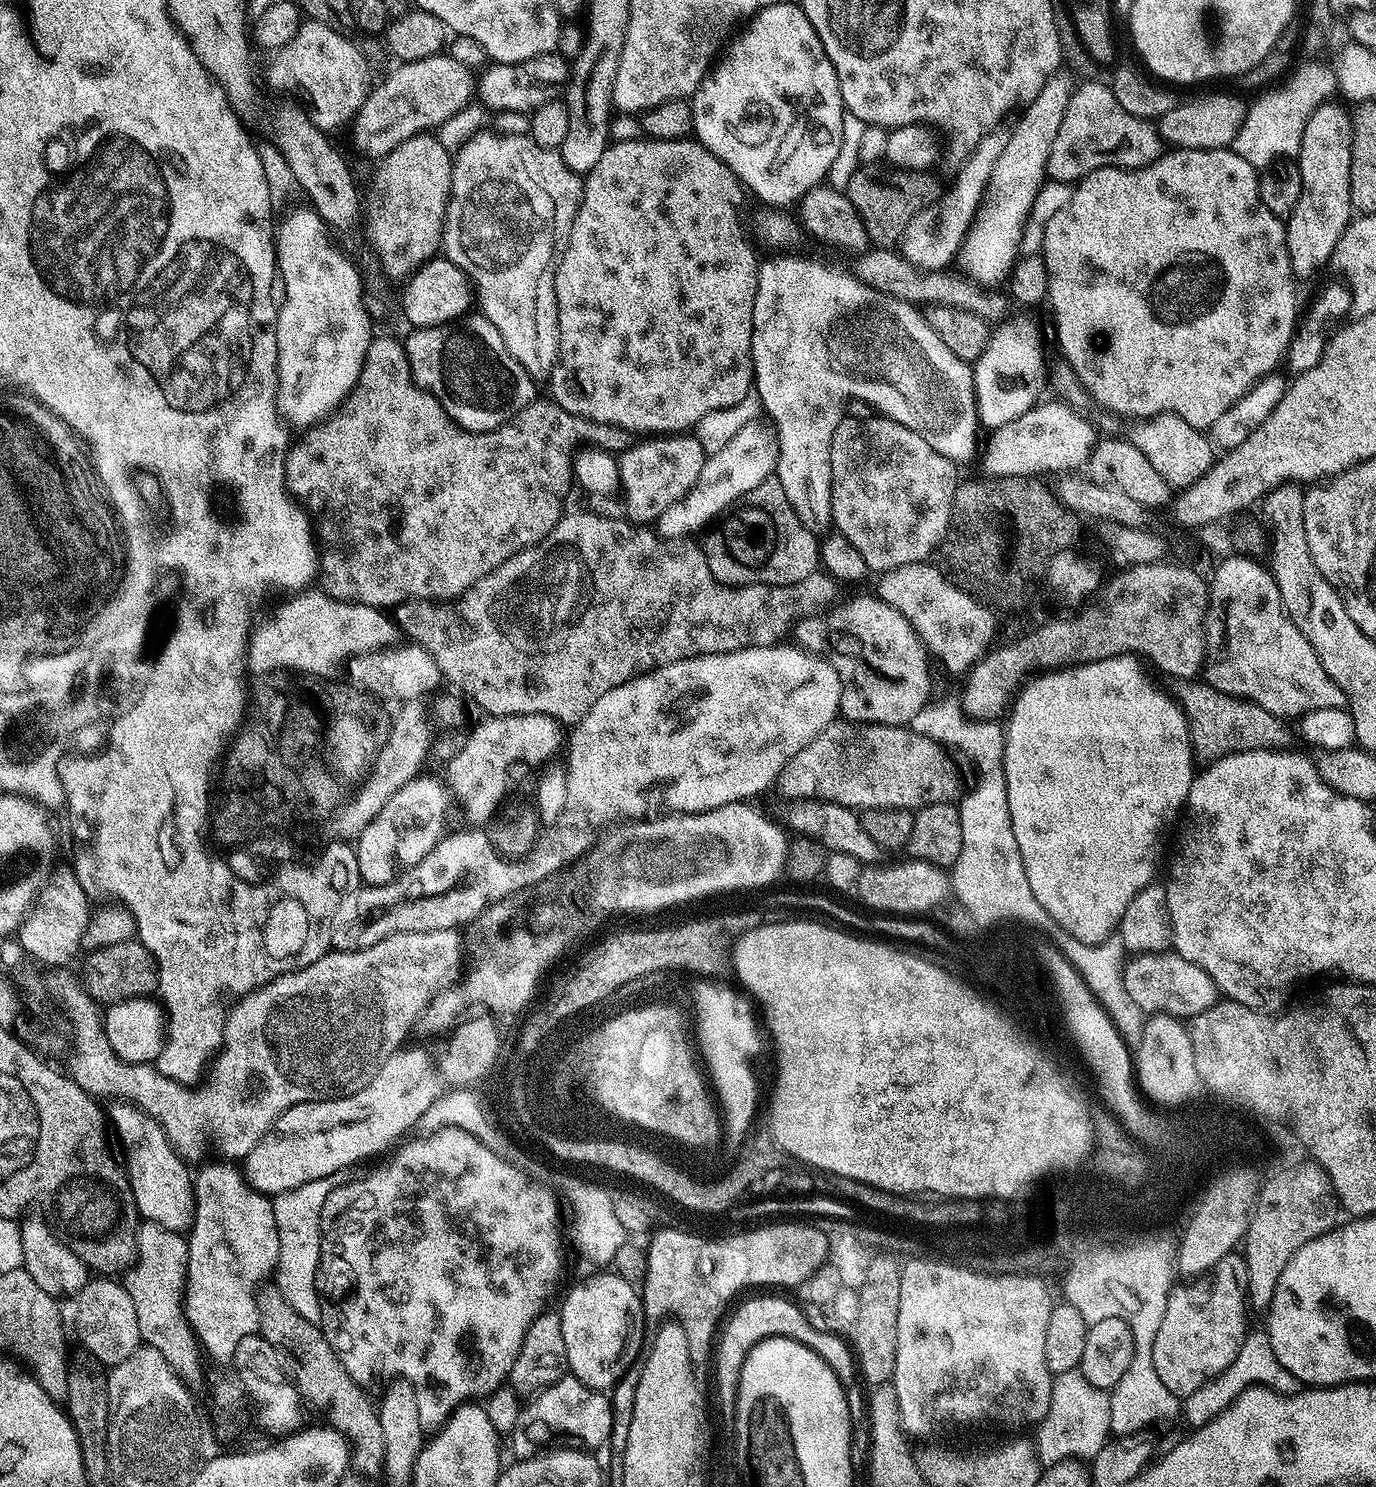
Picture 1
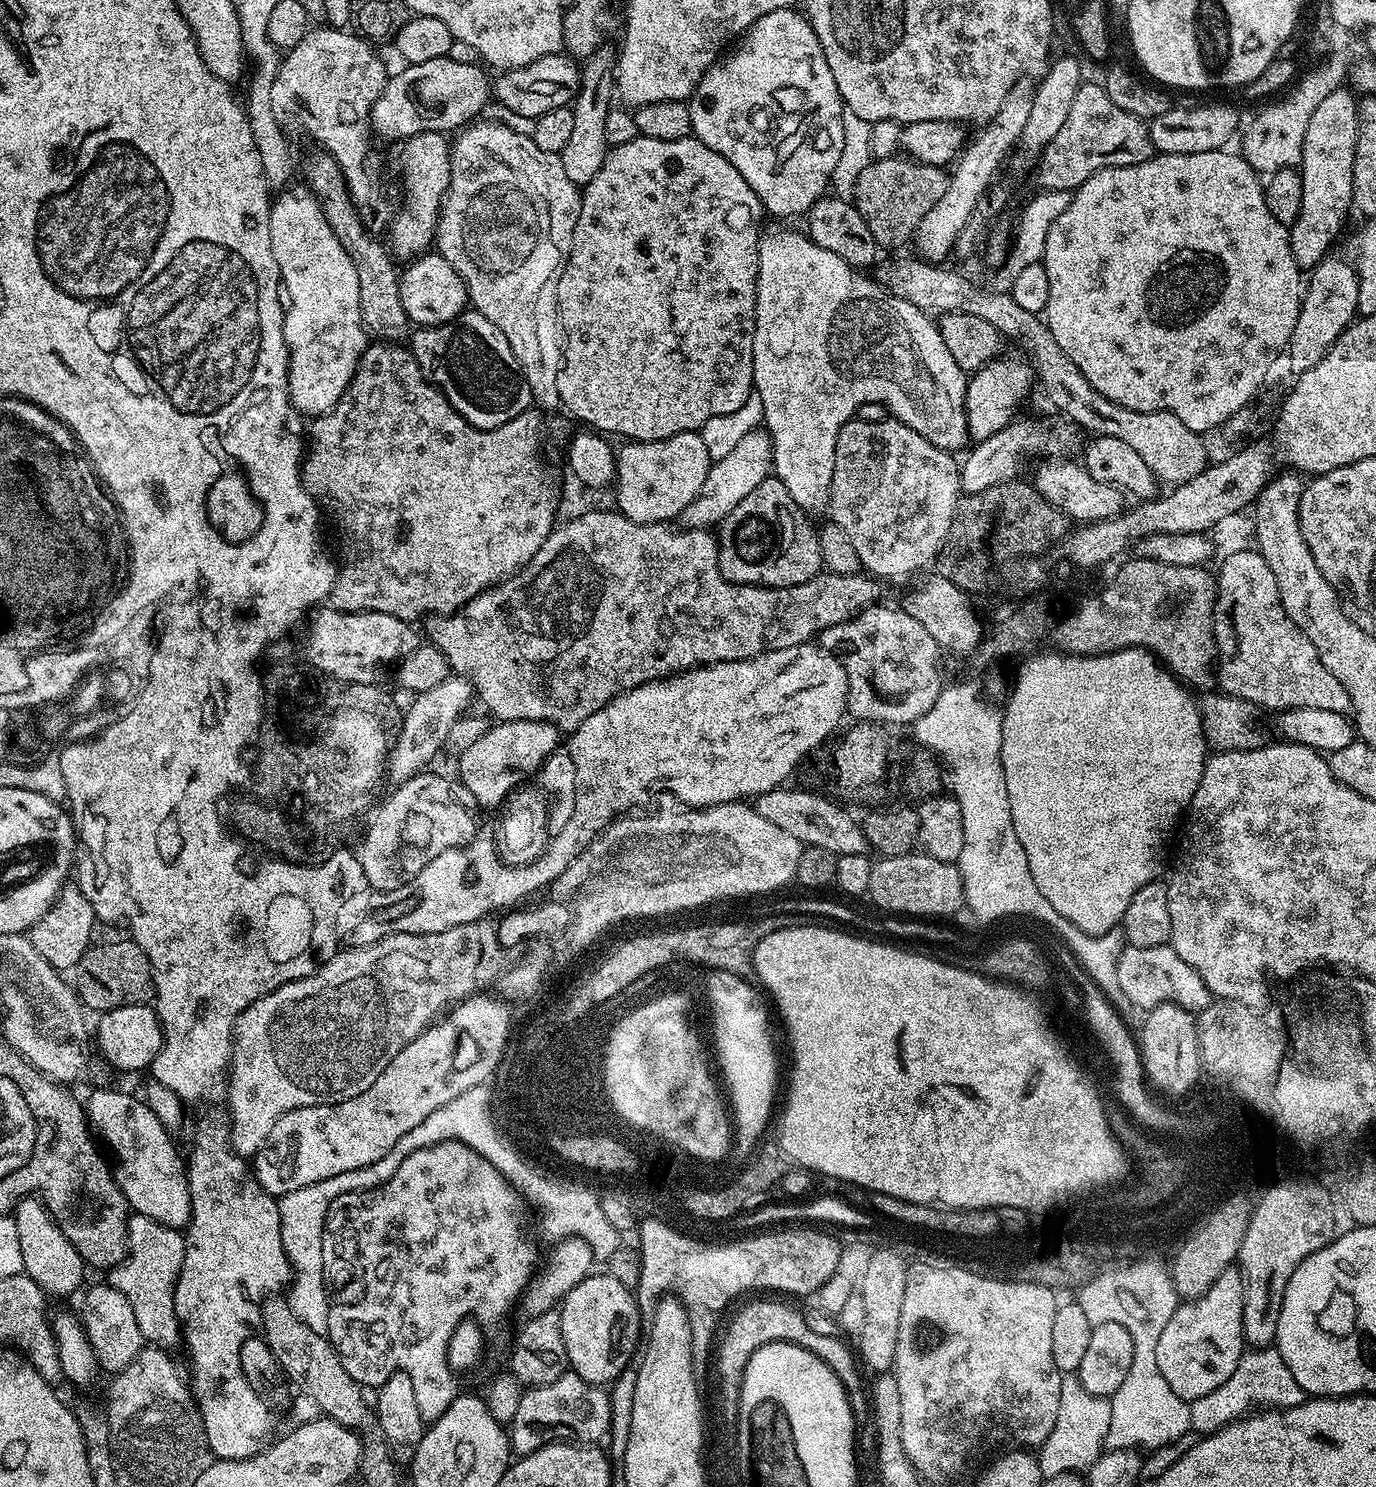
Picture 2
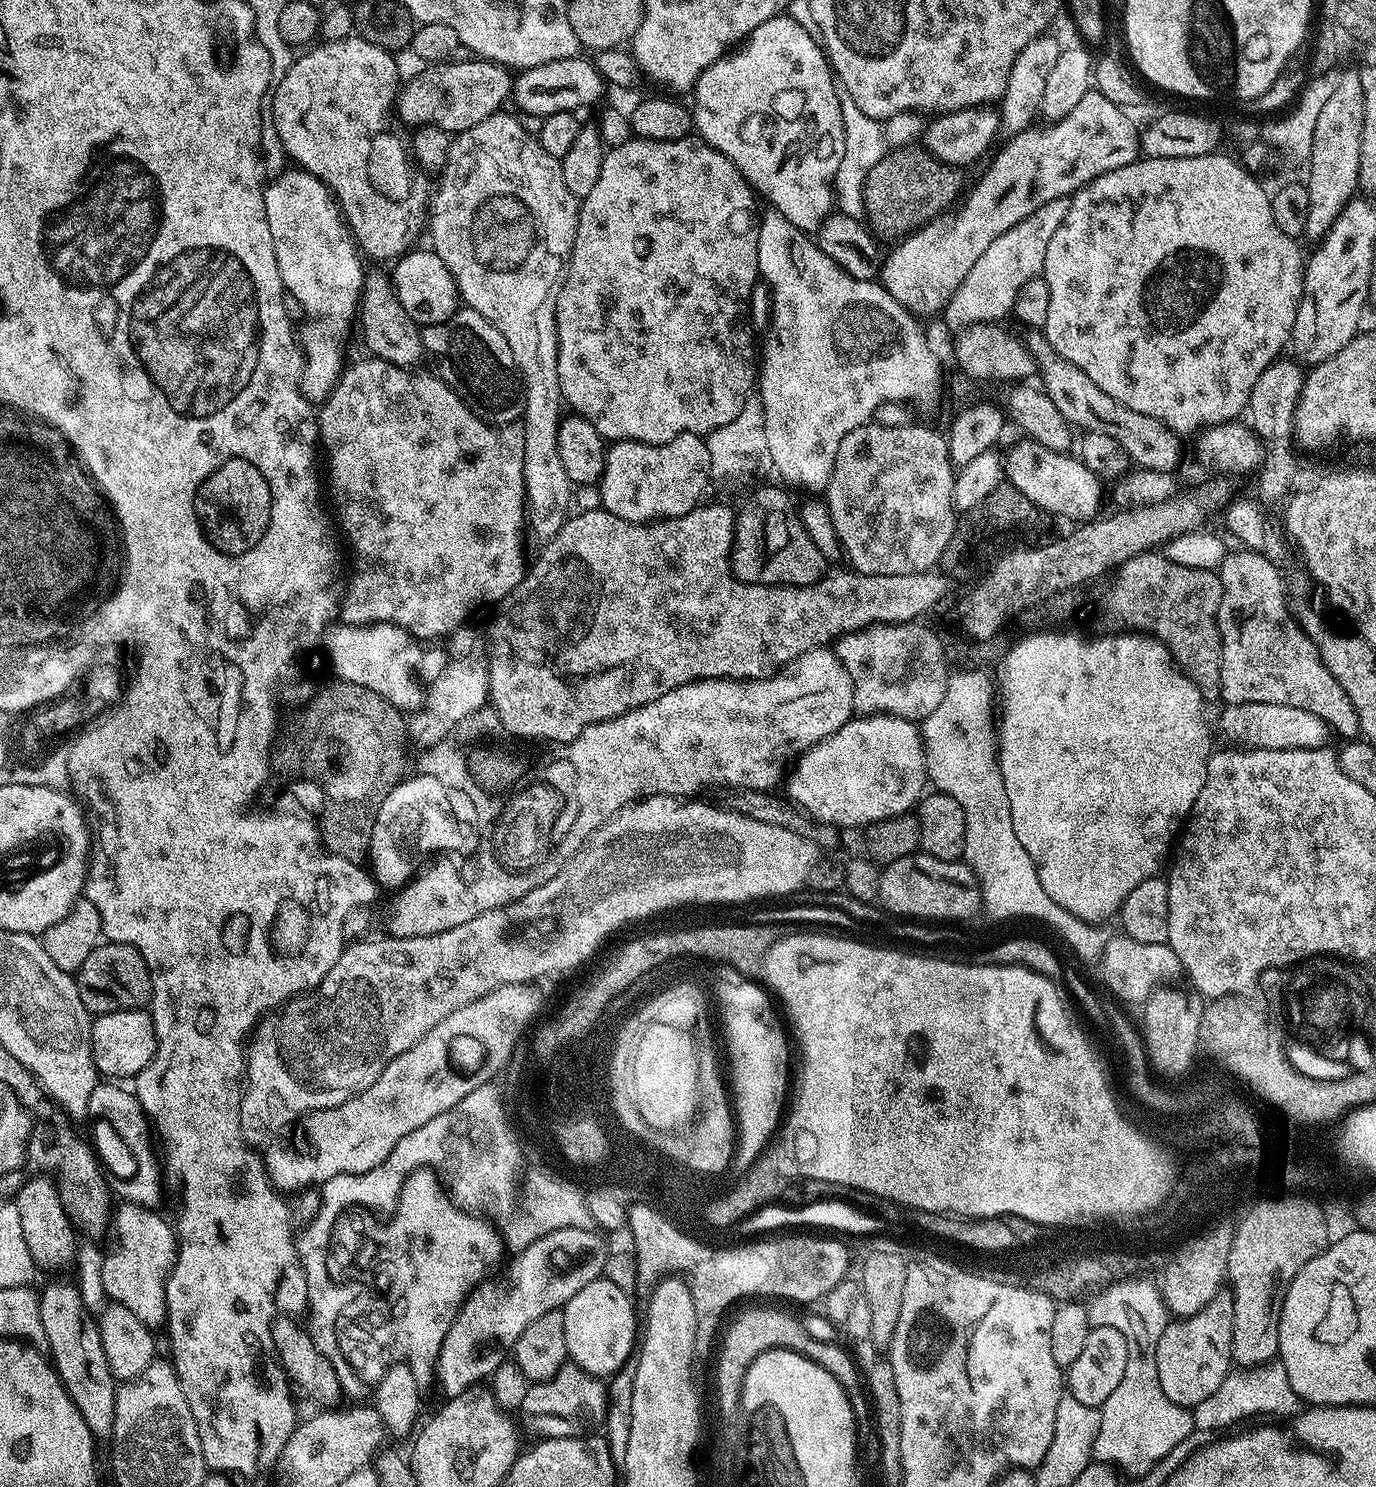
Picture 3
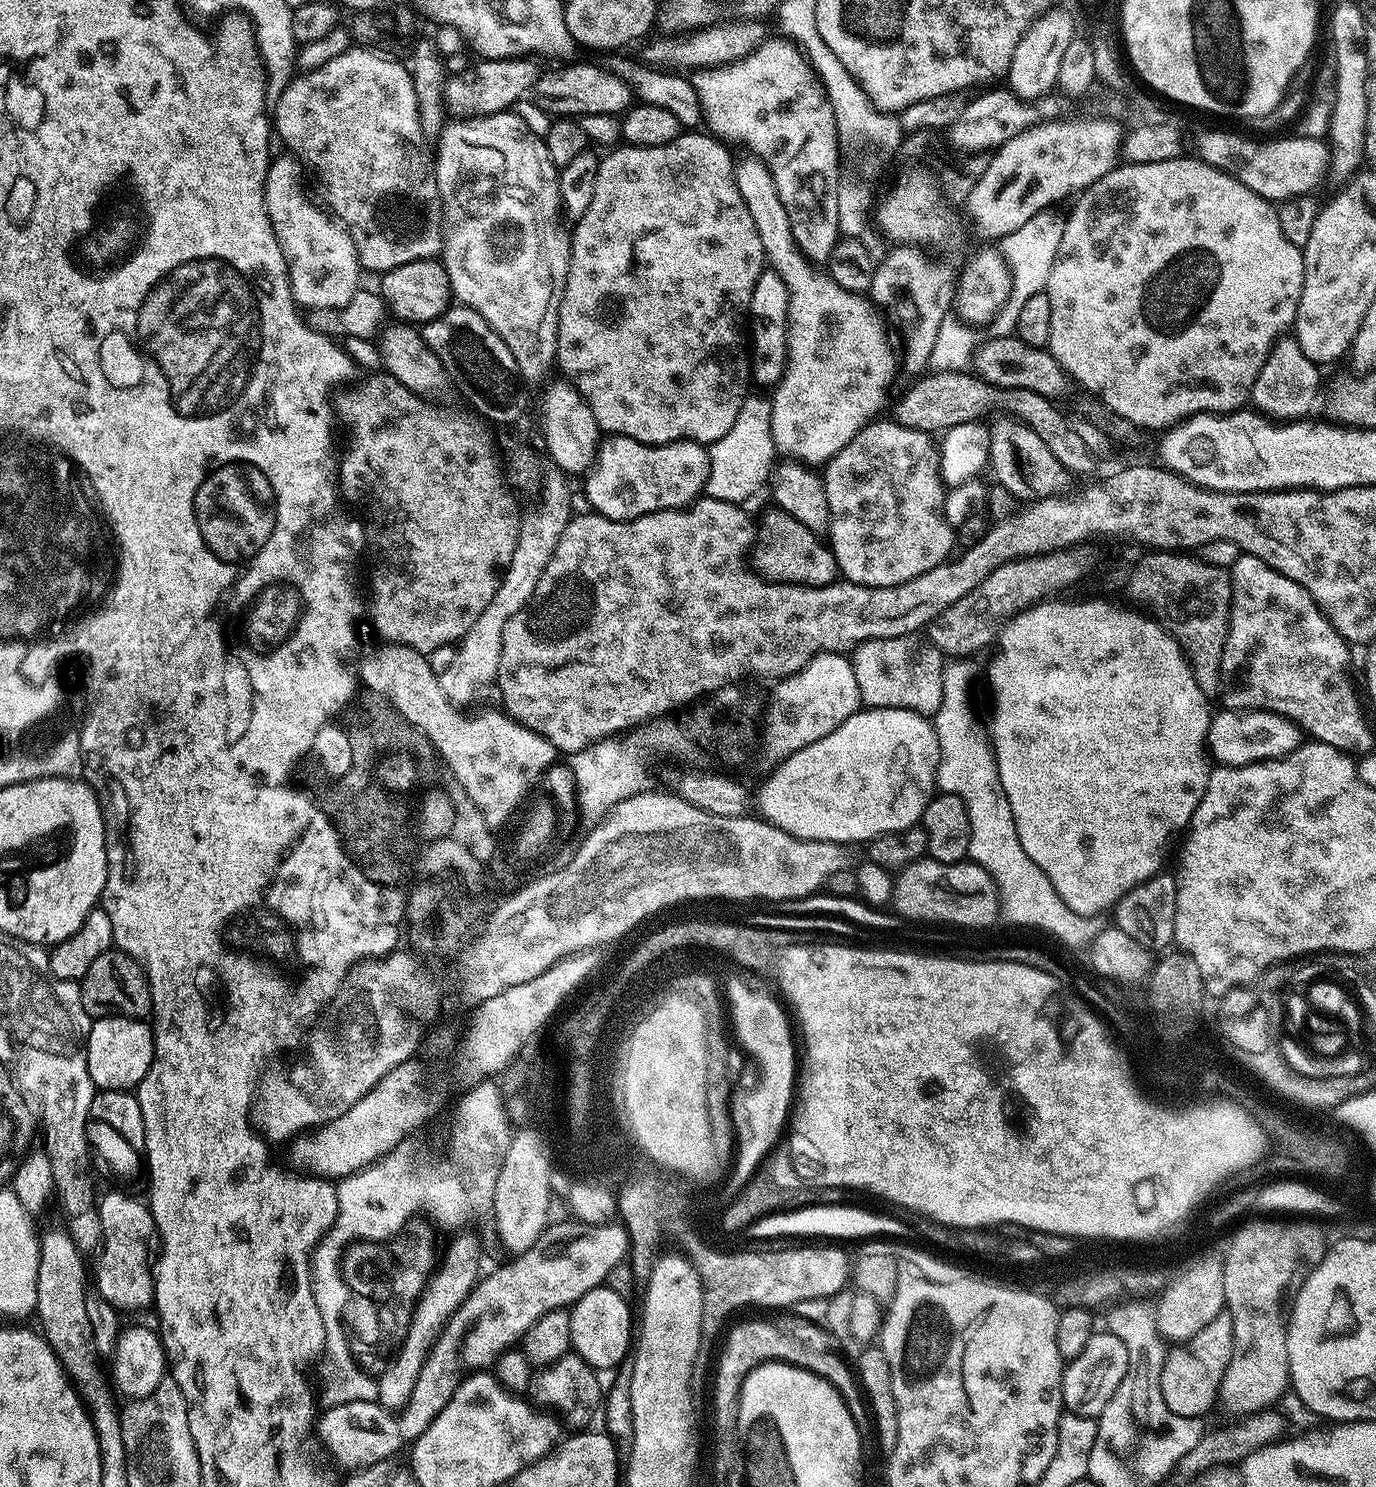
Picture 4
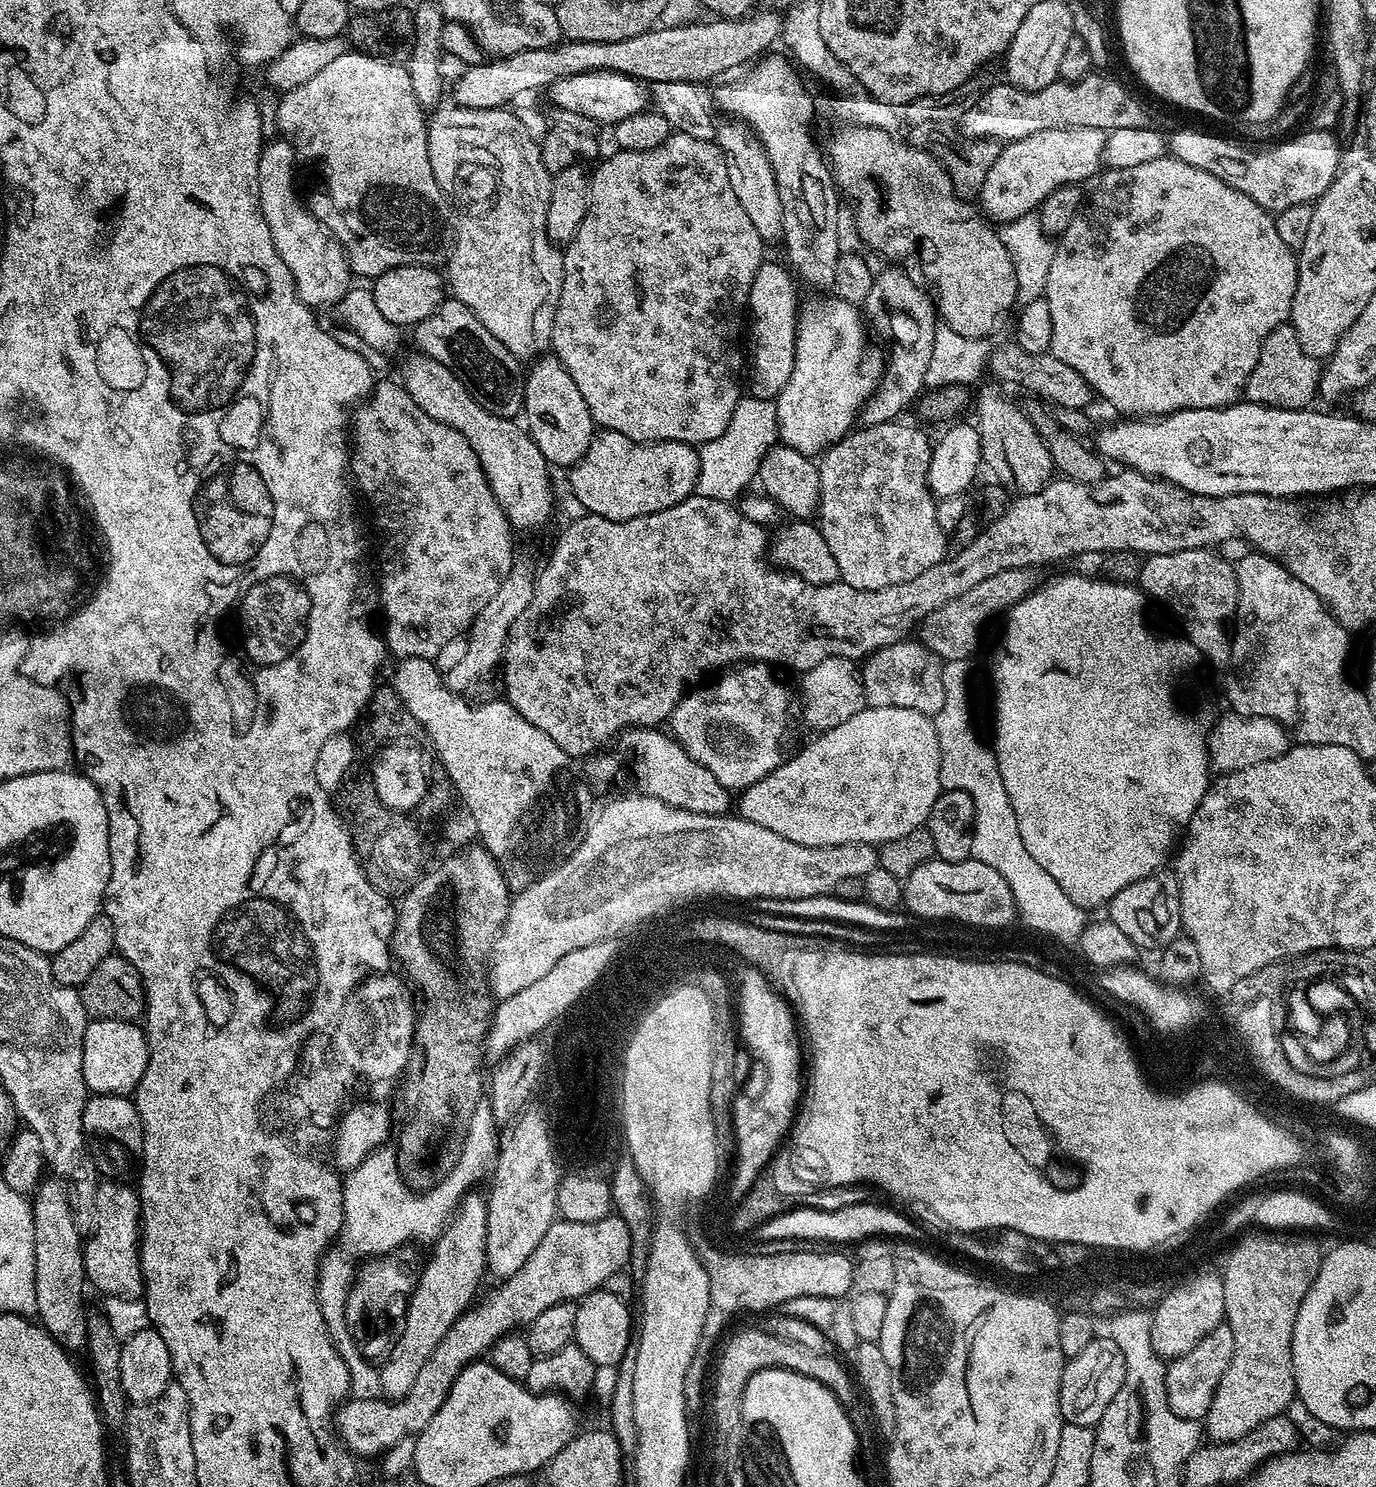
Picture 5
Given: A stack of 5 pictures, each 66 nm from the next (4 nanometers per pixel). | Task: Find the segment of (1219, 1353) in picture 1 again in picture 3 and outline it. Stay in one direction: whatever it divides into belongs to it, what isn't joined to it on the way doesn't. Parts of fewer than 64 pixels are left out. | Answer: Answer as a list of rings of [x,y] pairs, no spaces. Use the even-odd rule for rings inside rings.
[[[1221,1290],[1192,1316],[1173,1319],[1158,1338],[1156,1365],[1162,1394],[1178,1406],[1192,1410],[1217,1391],[1233,1371],[1232,1335],[1234,1334],[1234,1298],[1231,1291]]]

